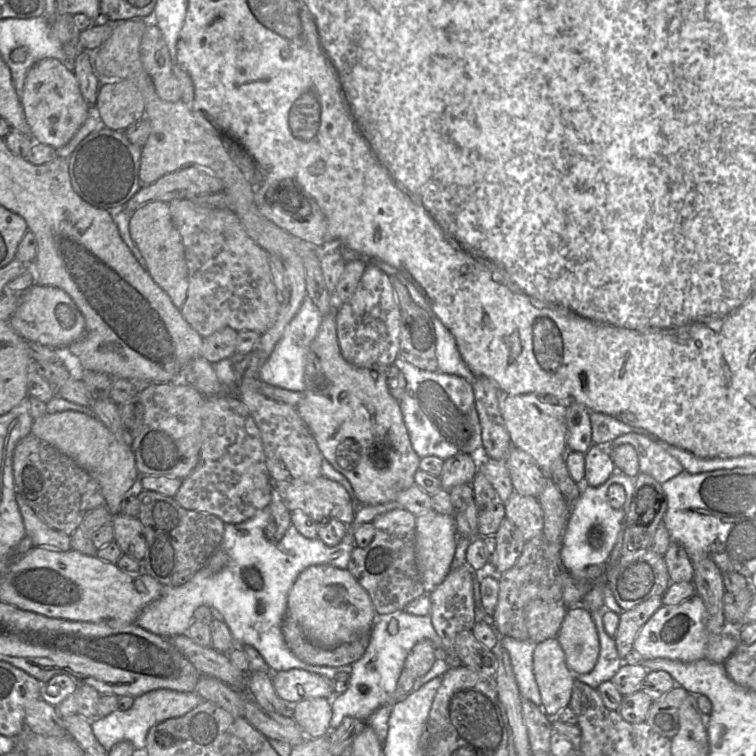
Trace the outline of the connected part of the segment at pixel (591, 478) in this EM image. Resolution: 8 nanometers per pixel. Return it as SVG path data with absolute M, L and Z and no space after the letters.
M593 444L585 453L585 477L583 485L597 487L605 483L616 471L609 449Z

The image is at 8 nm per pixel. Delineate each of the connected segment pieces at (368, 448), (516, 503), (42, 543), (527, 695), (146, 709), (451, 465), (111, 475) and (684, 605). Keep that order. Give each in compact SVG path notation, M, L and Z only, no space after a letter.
M335 310L322 317L318 333L311 343L304 384L304 396L297 405L297 411L323 457L350 482L357 505L395 501L401 491L415 484L414 475L421 458L412 447L399 402L389 392L386 367L357 367L343 358L337 338Z
M514 492L504 507L505 517L522 532L526 541L543 534L544 517L537 497Z
M16 489L16 501L23 518L26 535L30 537L34 547L49 547L61 551L69 551L72 549L70 536L62 531L51 528L48 524L46 524L43 521L43 519L41 519L35 513L35 511L27 504L25 499L19 493L17 493L17 489Z
M500 637L500 644L508 651L512 669L522 699L542 706L540 692L533 672L533 653L538 643Z
M159 689L148 692L134 698L132 707L127 711L116 710L105 718L95 718L91 721L92 731L95 738L109 752L117 743L130 742L137 753L143 753L146 747L146 738L149 730L168 719L181 717L204 700L195 692L184 693L167 689Z
M458 453L444 460L442 473L439 477L441 488L450 490L460 484L471 484L478 472L479 456Z
M78 411L45 413L33 419L31 433L72 458L94 478L105 498L105 507L112 515L120 513L120 503L128 490L138 485L140 473L136 467L132 446L117 437L96 417Z
M697 594L677 605L663 605L639 631L633 643L634 651L644 659L708 660L723 664L738 646L738 631L743 627L728 627L720 634L711 635L705 626L705 615L705 604Z

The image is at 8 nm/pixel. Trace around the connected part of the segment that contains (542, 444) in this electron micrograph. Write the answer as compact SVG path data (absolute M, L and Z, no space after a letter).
M534 394L502 395L500 400L500 411L512 446L528 453L548 476L555 461L565 457L568 451L567 408L549 401L550 398L538 397Z

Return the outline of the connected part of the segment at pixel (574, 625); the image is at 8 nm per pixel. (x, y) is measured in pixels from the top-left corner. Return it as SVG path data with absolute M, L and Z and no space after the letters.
M584 606L570 607L557 635L566 662L575 675L589 673L596 665L599 636L591 612Z

